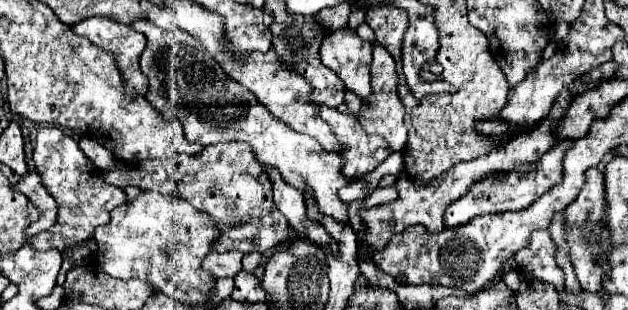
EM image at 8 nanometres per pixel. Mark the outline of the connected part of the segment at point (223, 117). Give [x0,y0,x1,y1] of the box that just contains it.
[130,20,350,222]

